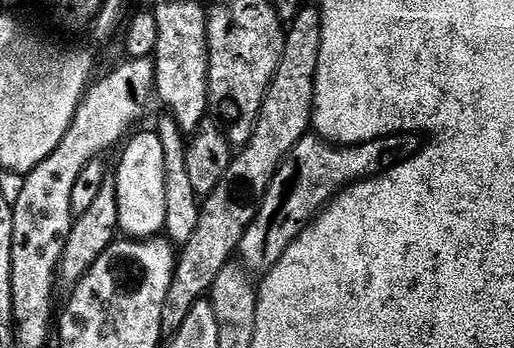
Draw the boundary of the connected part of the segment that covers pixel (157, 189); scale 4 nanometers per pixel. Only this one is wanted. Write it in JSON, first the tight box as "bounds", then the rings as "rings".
{"bounds":[114,134,166,241],"rings":[[[133,134],[127,140],[128,148],[124,151],[124,156],[120,159],[120,172],[114,176],[116,184],[116,197],[118,205],[117,217],[119,219],[119,230],[124,231],[125,236],[131,237],[136,241],[148,241],[153,237],[159,236],[165,230],[166,221],[166,185],[164,184],[164,155],[163,149],[157,142],[157,136]]]}

